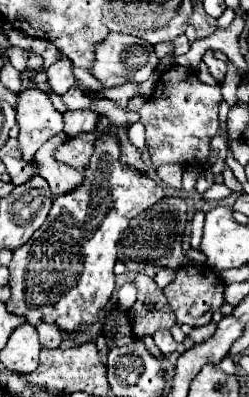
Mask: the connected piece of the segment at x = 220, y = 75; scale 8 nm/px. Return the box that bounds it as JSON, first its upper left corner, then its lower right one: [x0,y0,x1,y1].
[203,49,227,83]

